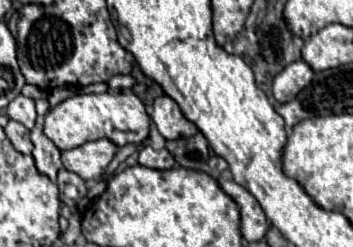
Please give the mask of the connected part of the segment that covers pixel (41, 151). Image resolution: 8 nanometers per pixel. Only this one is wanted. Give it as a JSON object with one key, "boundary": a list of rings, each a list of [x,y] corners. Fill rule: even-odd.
{"boundary":[[[39,117],[39,123],[31,131],[31,141],[35,145],[33,159],[37,165],[37,171],[41,175],[47,175],[51,181],[57,181],[57,173],[61,169],[59,149],[43,135],[43,117]]]}

